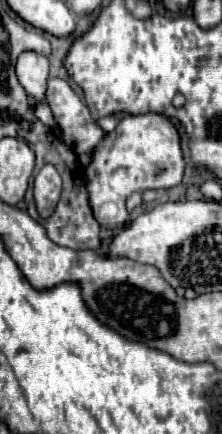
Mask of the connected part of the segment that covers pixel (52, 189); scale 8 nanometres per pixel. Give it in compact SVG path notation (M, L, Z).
M45 164L35 176L35 202L41 218L49 218L53 214L59 202L59 194L61 194L61 176L51 164Z

